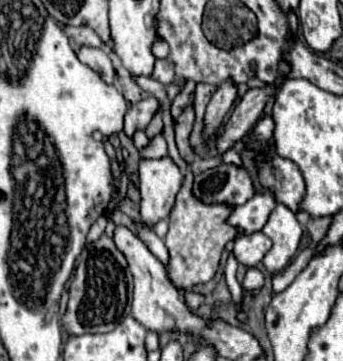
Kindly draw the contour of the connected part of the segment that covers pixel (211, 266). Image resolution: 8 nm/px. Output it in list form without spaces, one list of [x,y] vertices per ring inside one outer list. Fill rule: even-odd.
[[[192,174],[186,176],[186,180],[178,192],[176,206],[170,214],[168,234],[164,238],[164,242],[170,250],[168,274],[170,274],[170,280],[178,288],[190,290],[196,284],[208,282],[216,274],[226,242],[230,242],[232,238],[236,238],[242,232],[240,228],[234,228],[228,224],[232,210],[234,208],[230,204],[204,204],[192,192]]]

